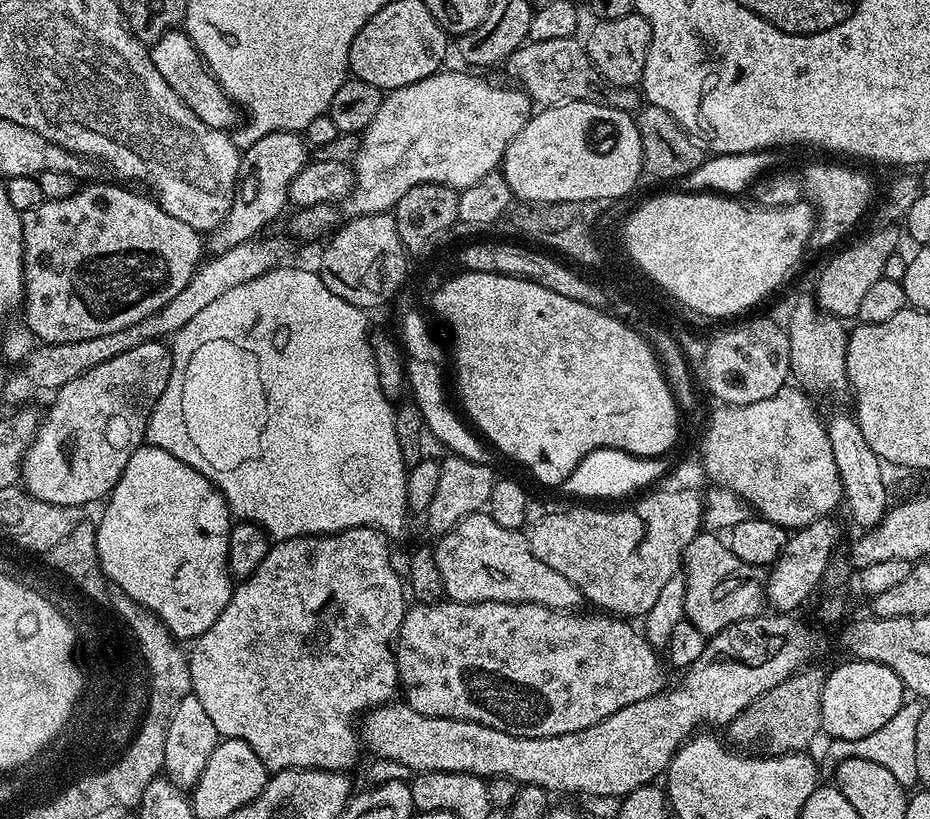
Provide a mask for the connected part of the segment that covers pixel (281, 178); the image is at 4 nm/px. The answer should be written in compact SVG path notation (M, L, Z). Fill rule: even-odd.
M271 132L266 138L258 138L254 146L243 149L240 157L240 179L236 195L226 218L206 236L209 253L219 254L247 240L255 240L271 220L280 216L284 207L289 207L288 191L298 174L309 163L310 148L299 132Z

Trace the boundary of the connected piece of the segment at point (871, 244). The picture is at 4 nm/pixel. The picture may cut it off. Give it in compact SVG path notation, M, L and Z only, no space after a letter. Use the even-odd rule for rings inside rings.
M884 226L838 253L823 270L816 288L816 302L829 315L841 319L857 317L858 307L864 295L874 286L874 282L883 279L886 259L895 255L898 234L895 227Z

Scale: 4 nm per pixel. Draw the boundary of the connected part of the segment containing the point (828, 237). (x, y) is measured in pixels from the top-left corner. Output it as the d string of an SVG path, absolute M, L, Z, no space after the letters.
M812 164L804 172L802 188L807 199L814 205L814 215L816 224L812 228L811 247L828 248L831 244L836 244L860 219L864 216L864 211L868 208L868 203L872 200L872 184L856 168L843 168L840 164Z

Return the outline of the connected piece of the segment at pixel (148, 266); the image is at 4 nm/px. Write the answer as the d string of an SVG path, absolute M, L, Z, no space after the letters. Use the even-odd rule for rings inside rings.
M88 182L83 186L77 187L76 193L67 196L61 200L45 200L42 206L34 206L34 210L23 213L20 217L22 222L22 234L24 235L24 302L22 305L22 313L24 312L23 323L33 333L37 341L45 344L61 344L62 342L82 342L90 338L98 338L98 334L110 334L114 330L126 330L126 326L134 326L134 322L142 322L142 318L146 318L150 314L154 314L162 306L166 306L166 302L170 302L170 298L174 298L174 294L178 294L178 290L182 290L190 282L190 278L196 273L197 268L202 263L202 257L205 255L206 248L202 243L201 233L194 231L190 226L186 226L186 222L178 222L178 218L170 218L170 214L166 214L166 210L162 210L155 199L149 198L147 195L139 196L136 192L131 192L131 187L120 186L118 188L114 184L96 184L97 182Z

